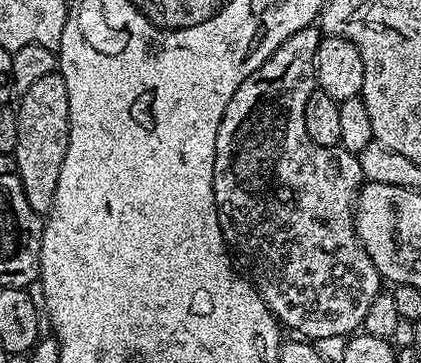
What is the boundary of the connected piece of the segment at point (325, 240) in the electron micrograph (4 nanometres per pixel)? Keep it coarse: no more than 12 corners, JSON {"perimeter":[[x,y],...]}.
{"perimeter":[[322,32],[226,104],[225,243],[281,327],[351,336],[382,292],[359,157],[306,133]]}

